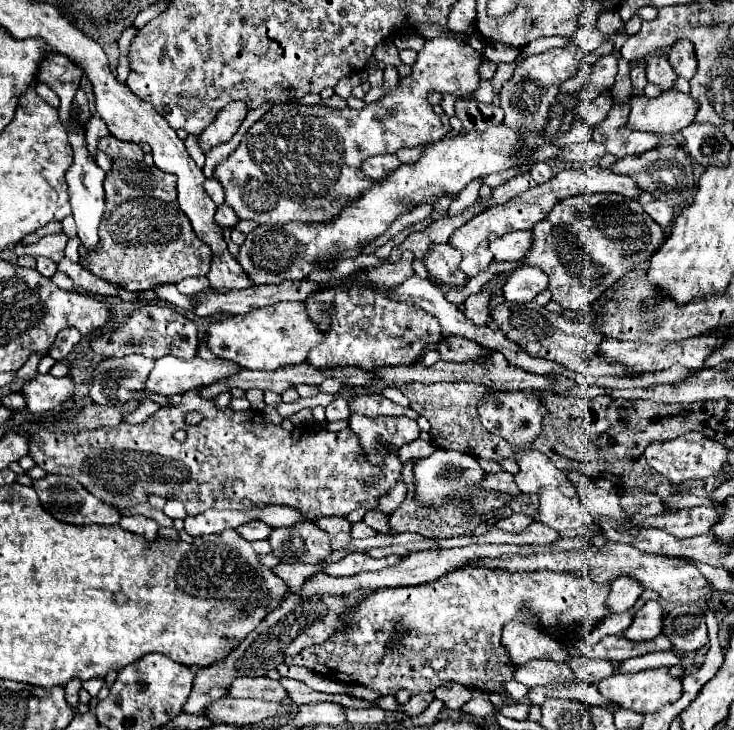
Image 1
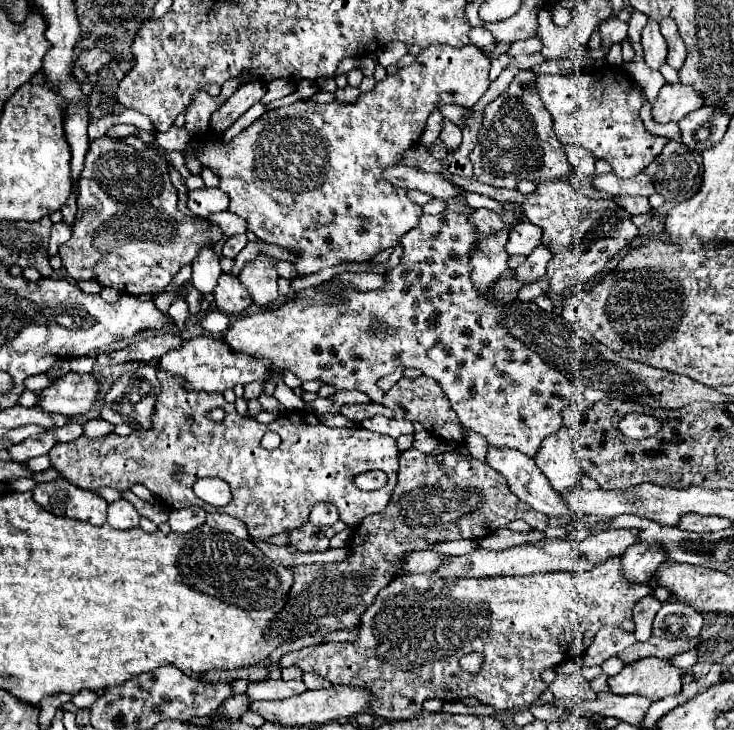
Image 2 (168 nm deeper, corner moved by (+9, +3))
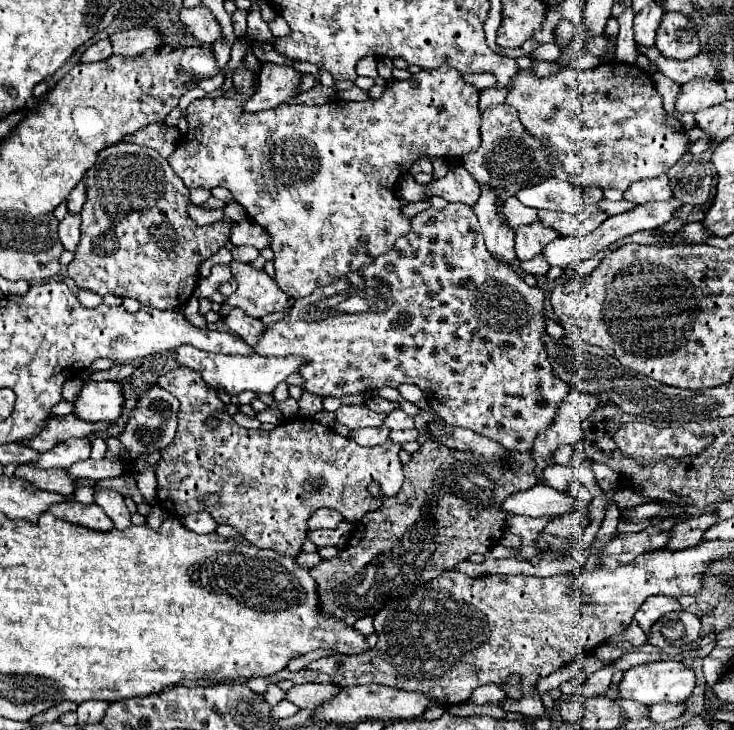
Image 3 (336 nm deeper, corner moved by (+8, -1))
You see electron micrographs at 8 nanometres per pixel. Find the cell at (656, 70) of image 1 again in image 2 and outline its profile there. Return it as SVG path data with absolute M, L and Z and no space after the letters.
M653 20L647 22L647 26L641 30L641 44L645 50L647 66L659 70L659 66L665 64L665 56L667 56L667 44L659 32L659 22Z

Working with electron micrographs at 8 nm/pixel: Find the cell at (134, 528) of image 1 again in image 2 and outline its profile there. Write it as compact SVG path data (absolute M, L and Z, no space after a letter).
M123 498L111 502L107 508L107 522L119 530L129 530L129 528L139 526L139 518L141 516L137 514L135 506Z

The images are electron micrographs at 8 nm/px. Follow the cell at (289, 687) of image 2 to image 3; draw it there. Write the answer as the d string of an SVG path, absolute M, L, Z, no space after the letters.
M302 684L302 686L292 686L286 692L286 700L296 704L298 708L314 708L318 706L318 702L326 702L328 698L332 698L336 692L340 690L340 686L324 686L324 684Z

